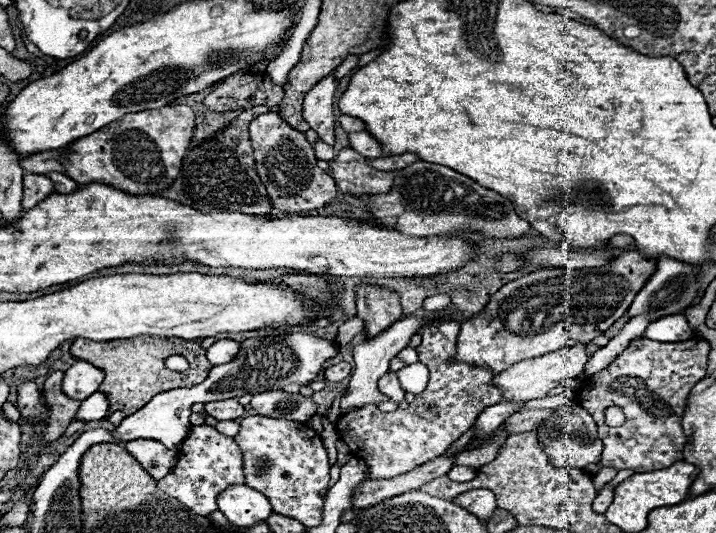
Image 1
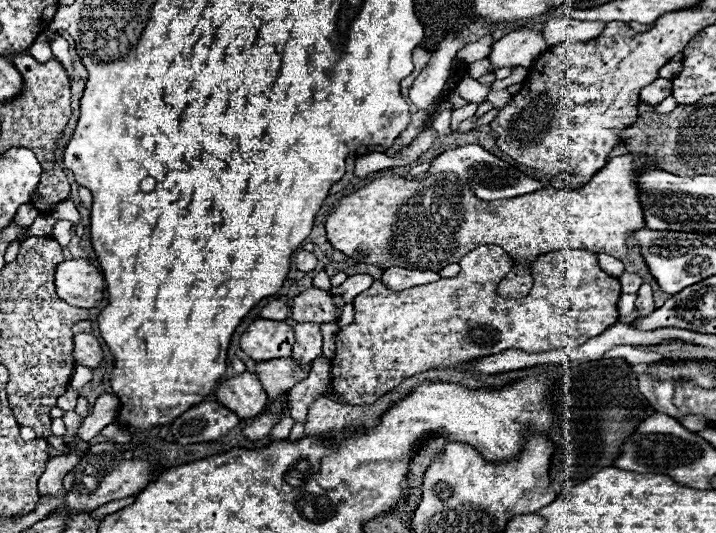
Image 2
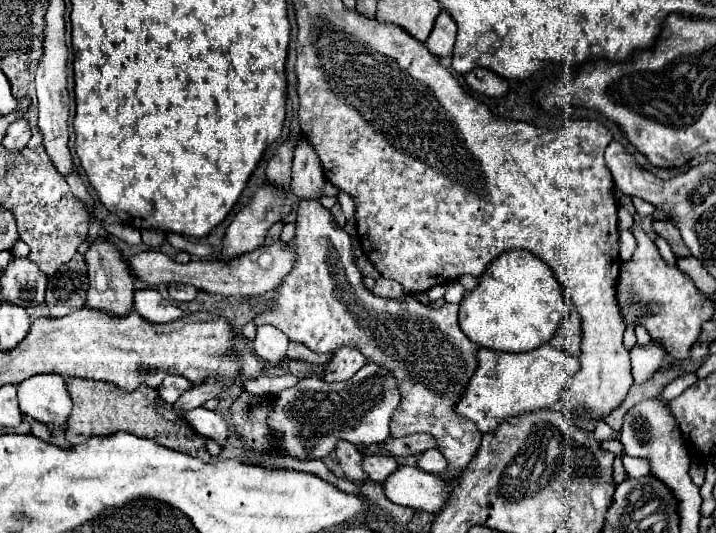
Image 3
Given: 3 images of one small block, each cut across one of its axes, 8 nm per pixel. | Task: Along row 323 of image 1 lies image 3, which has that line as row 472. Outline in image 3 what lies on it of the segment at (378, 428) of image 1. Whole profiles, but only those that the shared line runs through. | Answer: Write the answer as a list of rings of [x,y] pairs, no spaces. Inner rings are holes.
[[[324,180],[324,186],[320,194],[314,200],[300,198],[298,200],[298,218],[296,218],[296,236],[290,242],[296,252],[296,268],[284,278],[284,284],[280,284],[276,296],[274,296],[274,308],[260,312],[254,320],[256,324],[272,324],[280,328],[290,340],[306,344],[312,352],[334,352],[340,346],[354,346],[364,352],[366,362],[378,362],[384,364],[384,368],[392,368],[392,374],[396,380],[400,380],[400,390],[404,392],[404,404],[400,404],[400,412],[392,416],[392,428],[390,436],[404,438],[416,432],[426,432],[436,438],[440,444],[440,452],[446,456],[450,470],[444,472],[446,478],[454,478],[460,474],[474,454],[478,452],[482,434],[470,420],[460,420],[460,416],[452,416],[452,404],[456,404],[456,396],[464,390],[468,380],[472,378],[472,372],[476,370],[476,350],[480,348],[472,340],[466,338],[466,334],[458,326],[458,304],[446,304],[440,310],[432,310],[430,306],[418,302],[414,296],[408,296],[406,300],[386,300],[376,294],[372,294],[364,286],[364,276],[354,260],[354,250],[360,246],[356,238],[352,238],[348,232],[344,232],[332,212],[322,206],[322,196],[336,196],[340,190]]]

